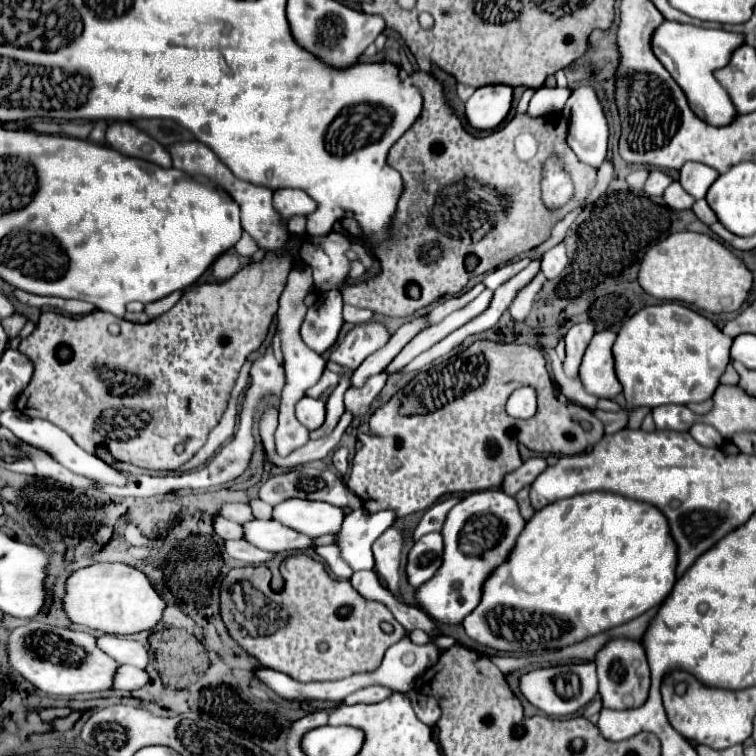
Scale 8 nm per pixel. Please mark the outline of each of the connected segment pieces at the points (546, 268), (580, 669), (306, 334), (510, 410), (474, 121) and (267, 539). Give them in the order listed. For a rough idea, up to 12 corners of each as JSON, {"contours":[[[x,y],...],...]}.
{"contours":[[[563,244],[541,258],[547,280],[565,273],[570,260]],[[595,664],[537,668],[521,694],[549,716],[567,716],[597,694]],[[339,290],[307,310],[301,340],[329,350],[343,326]],[[529,386],[515,390],[507,402],[513,418],[531,418],[537,394]],[[513,88],[475,90],[465,116],[477,130],[497,128],[511,110]],[[251,520],[247,542],[269,552],[305,552],[315,538],[277,520]]]}

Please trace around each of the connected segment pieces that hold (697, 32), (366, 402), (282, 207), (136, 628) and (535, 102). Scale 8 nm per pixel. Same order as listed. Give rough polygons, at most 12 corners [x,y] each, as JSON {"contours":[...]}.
{"contours":[[[665,20],[653,50],[691,110],[729,126],[737,110],[713,76],[739,34]],[[387,374],[369,378],[361,390],[345,392],[353,418],[367,414],[385,386]],[[275,190],[273,206],[291,218],[311,214],[317,202],[303,190]],[[129,564],[73,572],[71,622],[123,636],[153,630],[167,602]],[[569,88],[535,90],[527,112],[543,116],[561,112]]]}

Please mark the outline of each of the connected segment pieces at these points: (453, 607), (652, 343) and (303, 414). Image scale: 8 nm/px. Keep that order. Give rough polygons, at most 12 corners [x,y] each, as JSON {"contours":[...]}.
{"contours":[[[465,496],[443,526],[443,566],[417,588],[461,624],[525,528],[513,496]],[[645,306],[613,356],[629,408],[705,402],[733,338]],[[297,402],[297,420],[311,432],[325,422],[325,402]]]}

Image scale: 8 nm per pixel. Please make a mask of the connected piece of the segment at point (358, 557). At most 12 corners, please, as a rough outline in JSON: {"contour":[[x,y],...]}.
{"contour":[[353,510],[337,534],[353,570],[371,570],[372,545],[397,514]]}

